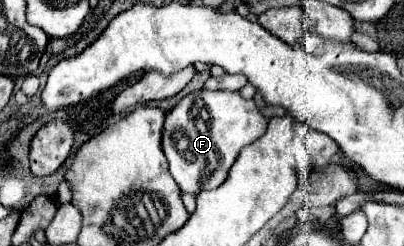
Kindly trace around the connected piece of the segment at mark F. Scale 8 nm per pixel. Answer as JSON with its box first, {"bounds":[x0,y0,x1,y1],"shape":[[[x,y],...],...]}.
{"bounds":[163,90,267,194],"shape":[[[197,90],[193,94],[187,94],[173,110],[169,110],[165,120],[165,132],[163,132],[163,152],[169,160],[171,176],[179,184],[181,192],[199,194],[201,190],[213,190],[223,184],[227,178],[229,168],[233,166],[235,158],[239,156],[241,148],[253,144],[257,138],[261,138],[267,130],[267,118],[259,112],[257,104],[253,100],[243,100],[239,92],[227,92],[227,90]]]}

